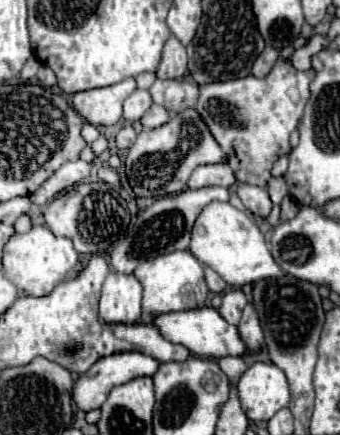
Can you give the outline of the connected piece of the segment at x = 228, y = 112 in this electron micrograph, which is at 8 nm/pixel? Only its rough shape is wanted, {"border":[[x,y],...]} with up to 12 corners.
{"border":[[313,70],[201,86],[195,108],[239,182],[291,152]]}

